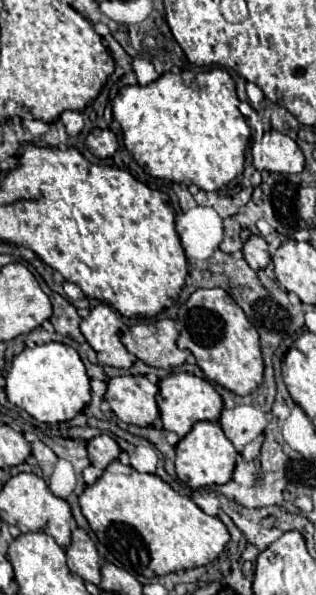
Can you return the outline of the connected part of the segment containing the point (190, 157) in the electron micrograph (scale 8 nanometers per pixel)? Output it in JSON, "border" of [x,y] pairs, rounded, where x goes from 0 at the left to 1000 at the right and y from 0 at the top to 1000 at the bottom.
{"border":[[[671,114],[633,124],[601,118],[570,124],[532,121],[462,145],[399,145],[354,168],[354,188],[386,212],[399,252],[418,255],[424,269],[456,282],[462,292],[589,313],[614,309],[633,319],[690,319],[772,286],[772,252],[791,239],[791,215],[753,185],[753,175],[759,168],[747,161],[747,141],[728,124],[703,114]]]}

